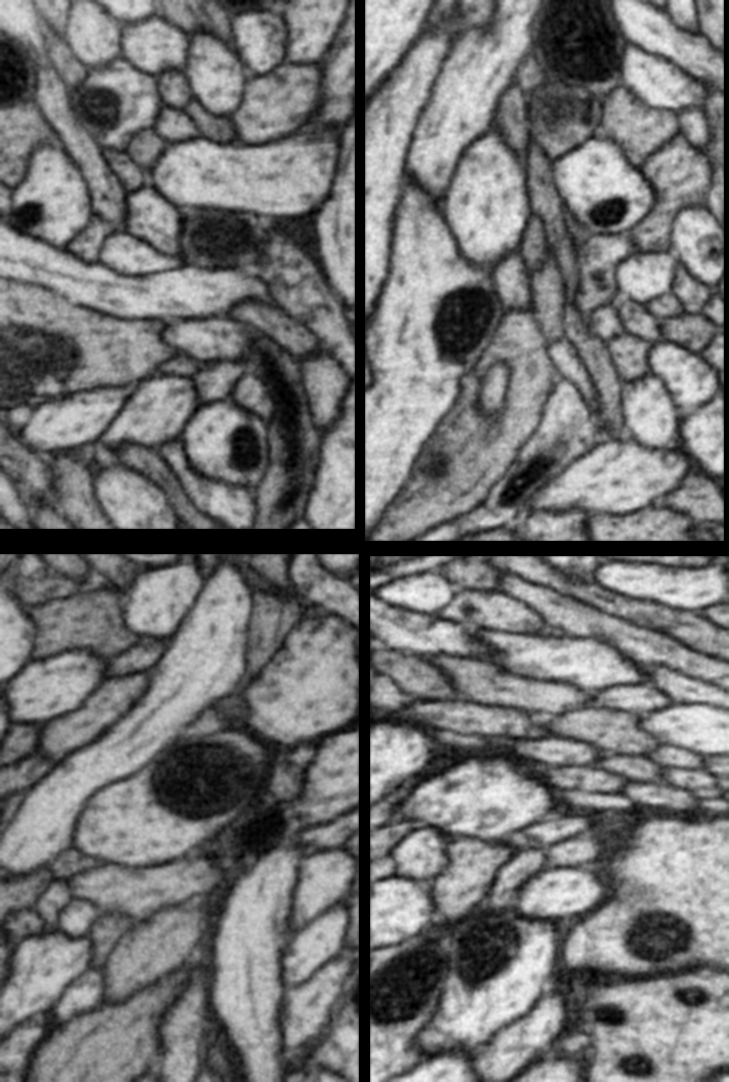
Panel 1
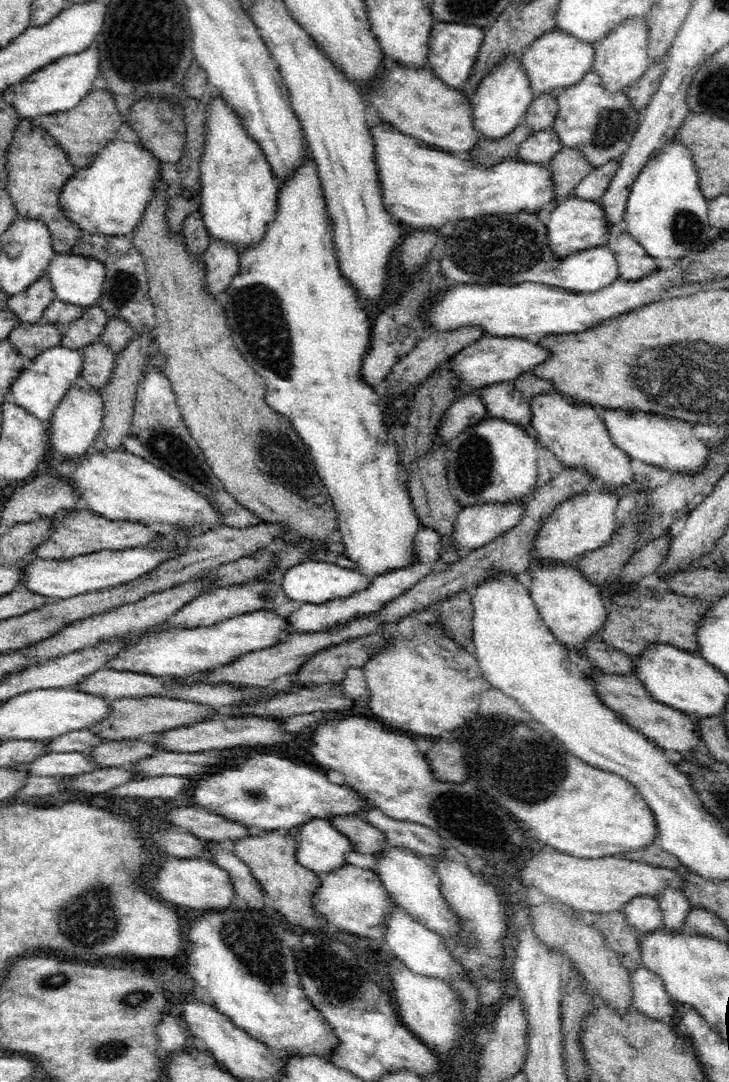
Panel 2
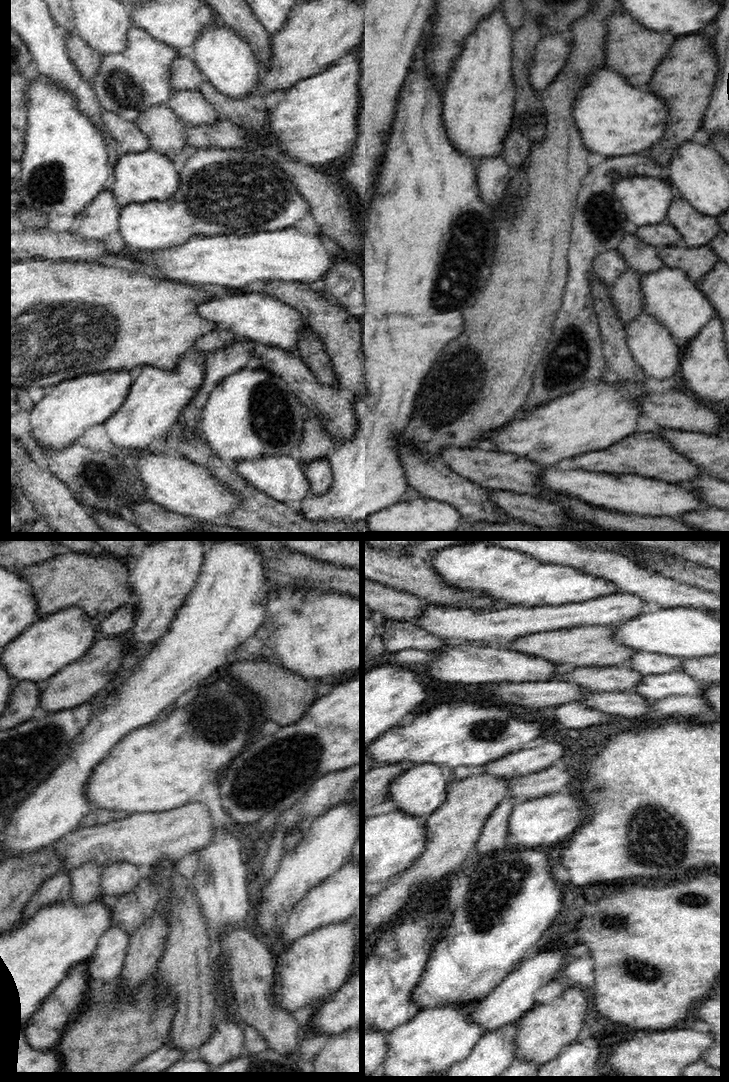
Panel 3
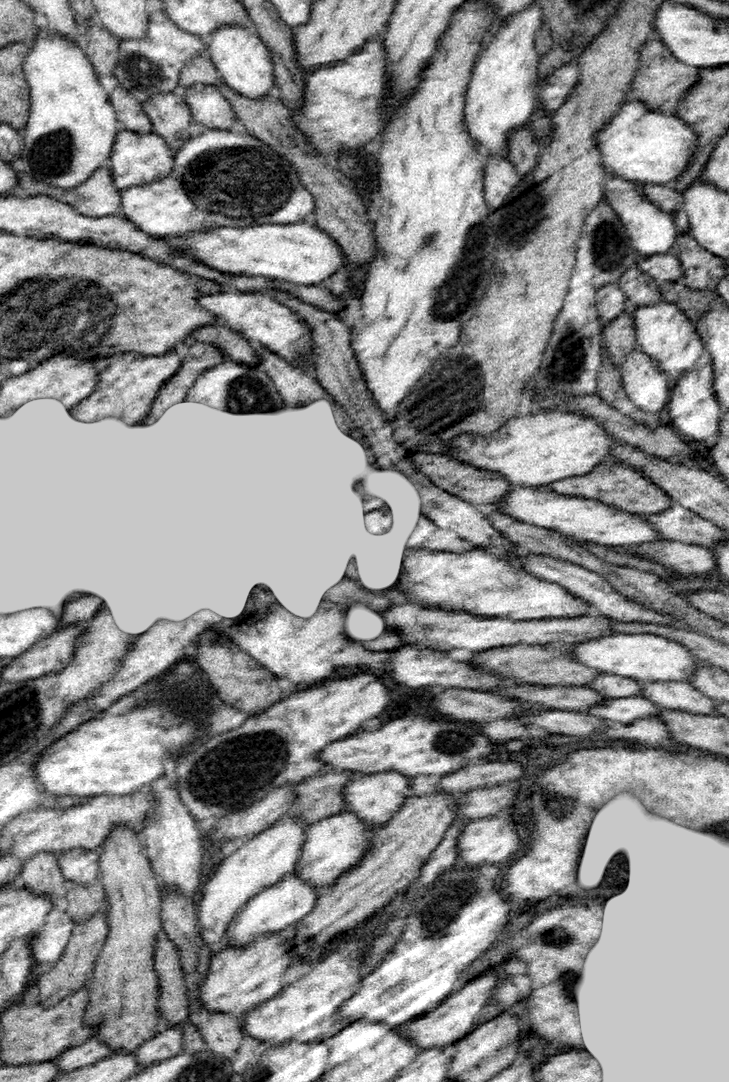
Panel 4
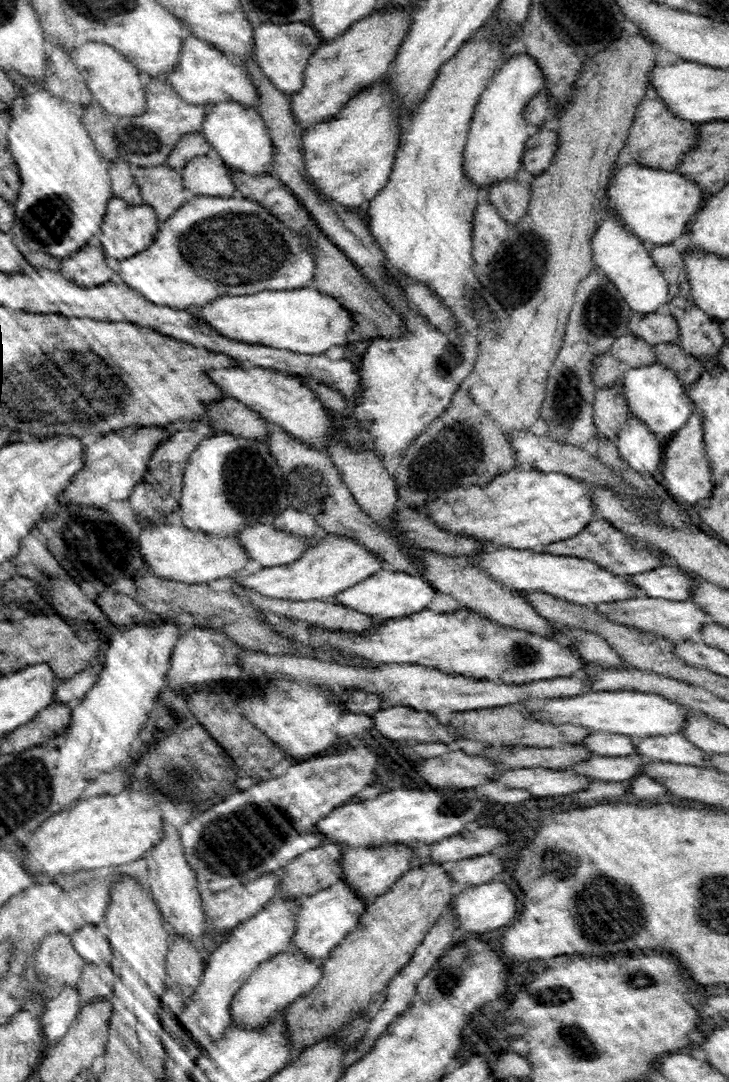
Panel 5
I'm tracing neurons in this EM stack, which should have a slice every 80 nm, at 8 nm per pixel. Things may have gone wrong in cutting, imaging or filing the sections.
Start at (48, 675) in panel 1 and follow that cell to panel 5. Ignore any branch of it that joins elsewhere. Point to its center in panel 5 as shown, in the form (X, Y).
(10, 701)

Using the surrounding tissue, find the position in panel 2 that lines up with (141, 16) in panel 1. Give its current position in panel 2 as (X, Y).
(577, 28)

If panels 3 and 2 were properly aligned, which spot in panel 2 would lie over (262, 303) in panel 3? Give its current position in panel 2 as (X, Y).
(477, 358)

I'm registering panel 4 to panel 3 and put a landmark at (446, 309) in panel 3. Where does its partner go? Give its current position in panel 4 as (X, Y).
(446, 317)

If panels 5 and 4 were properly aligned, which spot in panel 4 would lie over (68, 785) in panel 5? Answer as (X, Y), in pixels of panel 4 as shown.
(61, 716)

